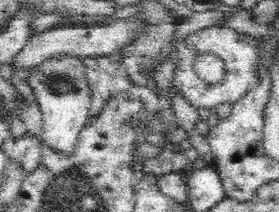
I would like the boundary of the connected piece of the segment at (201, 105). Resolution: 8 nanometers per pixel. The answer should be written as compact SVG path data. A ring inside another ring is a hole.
M210 26L190 37L179 41L175 45L179 57L179 66L176 68L172 89L173 95L182 97L184 102L196 109L210 109L217 111L218 107L228 101L235 102L240 99L248 89L252 89L252 85L256 85L256 78L252 76L254 73L254 60L252 55L256 51L257 40L249 35L238 33L232 29L220 26ZM202 54L210 54L222 60L222 68L224 73L216 84L208 83L197 75L195 63Z

